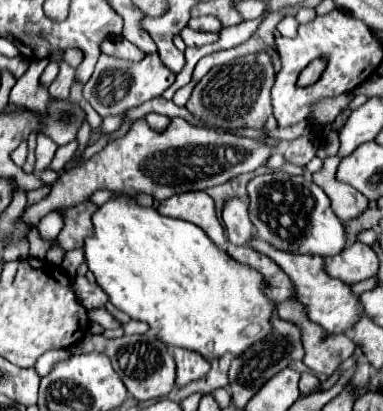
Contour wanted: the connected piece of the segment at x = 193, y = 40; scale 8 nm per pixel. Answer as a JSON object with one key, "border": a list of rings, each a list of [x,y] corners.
{"border":[[[188,26],[180,32],[180,36],[182,36],[184,44],[186,44],[186,46],[190,46],[190,48],[200,48],[200,46],[204,46],[204,44],[210,44],[210,42],[218,40],[218,34],[210,34],[210,32],[196,32],[196,30],[188,28]]]}

